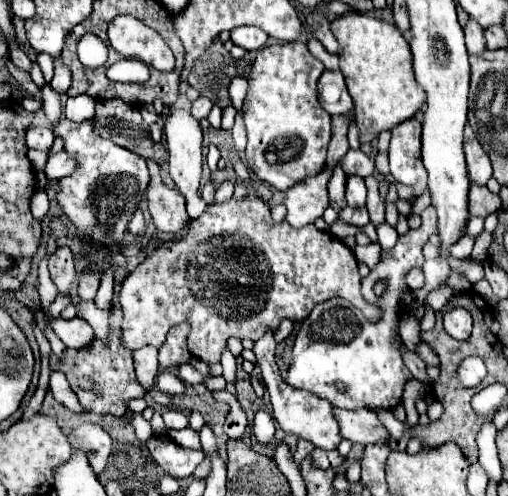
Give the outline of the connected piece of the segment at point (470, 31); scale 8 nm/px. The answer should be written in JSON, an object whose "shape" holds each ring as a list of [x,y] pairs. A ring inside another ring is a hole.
{"shape":[[[468,19],[464,27],[464,35],[466,35],[466,47],[470,53],[482,53],[486,49],[484,29],[478,23],[474,23],[474,19]]]}

